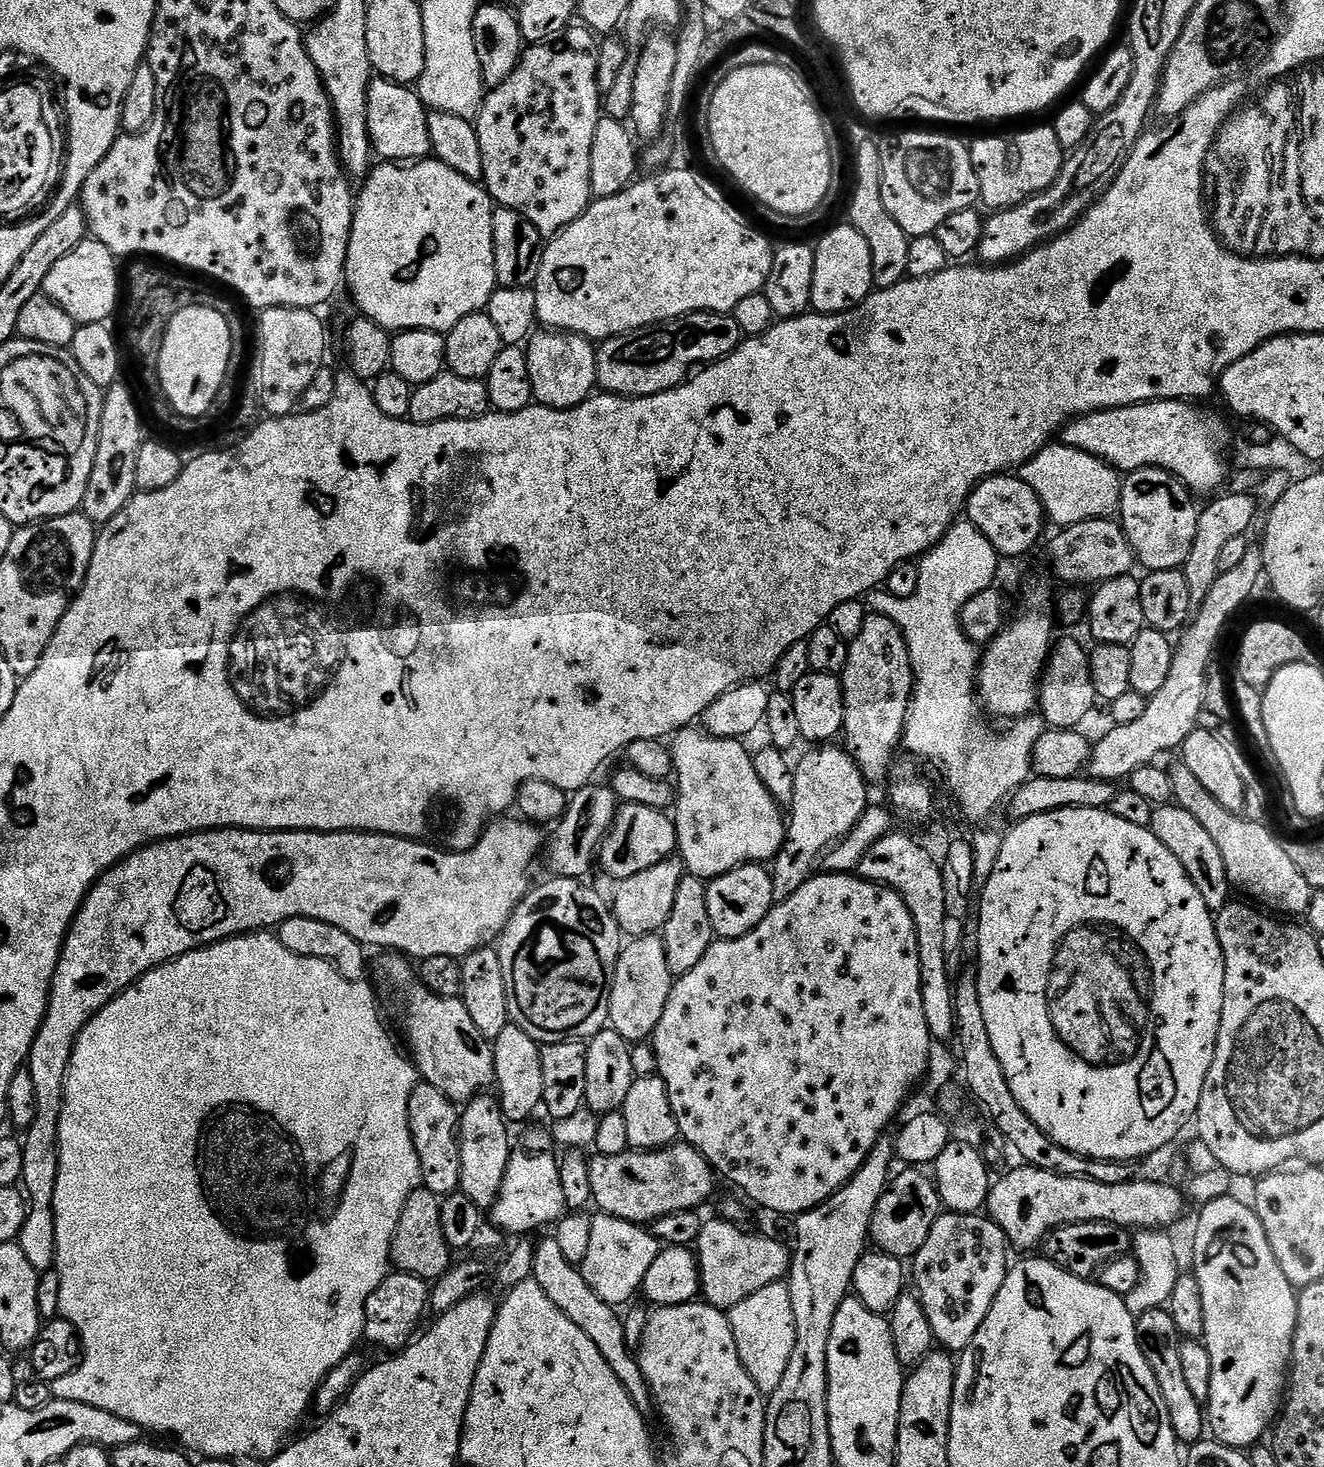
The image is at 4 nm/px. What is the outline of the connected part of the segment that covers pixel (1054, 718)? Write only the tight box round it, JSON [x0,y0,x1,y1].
[1038,640,1098,729]

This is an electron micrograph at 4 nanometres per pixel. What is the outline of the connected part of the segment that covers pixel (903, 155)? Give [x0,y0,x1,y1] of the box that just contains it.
[882,131,980,238]

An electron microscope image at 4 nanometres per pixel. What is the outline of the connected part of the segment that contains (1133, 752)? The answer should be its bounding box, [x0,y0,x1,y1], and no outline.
[1086,547,1264,782]

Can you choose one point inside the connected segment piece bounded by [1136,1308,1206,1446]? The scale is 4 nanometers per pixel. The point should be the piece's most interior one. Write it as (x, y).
(1158, 1338)

